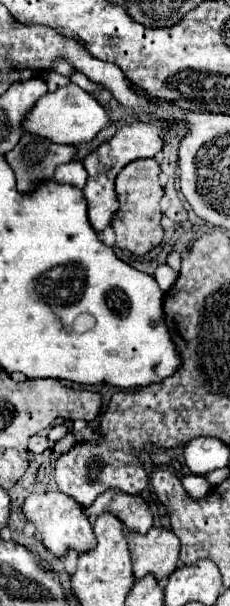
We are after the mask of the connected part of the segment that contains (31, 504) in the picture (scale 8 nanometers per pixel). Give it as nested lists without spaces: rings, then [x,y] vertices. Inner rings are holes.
[[[44,492],[44,494],[30,494],[22,506],[22,512],[26,520],[36,524],[38,540],[58,558],[64,558],[68,550],[76,550],[78,554],[84,554],[94,548],[94,532],[88,516],[84,516],[84,508],[72,500],[70,496],[62,492]]]

